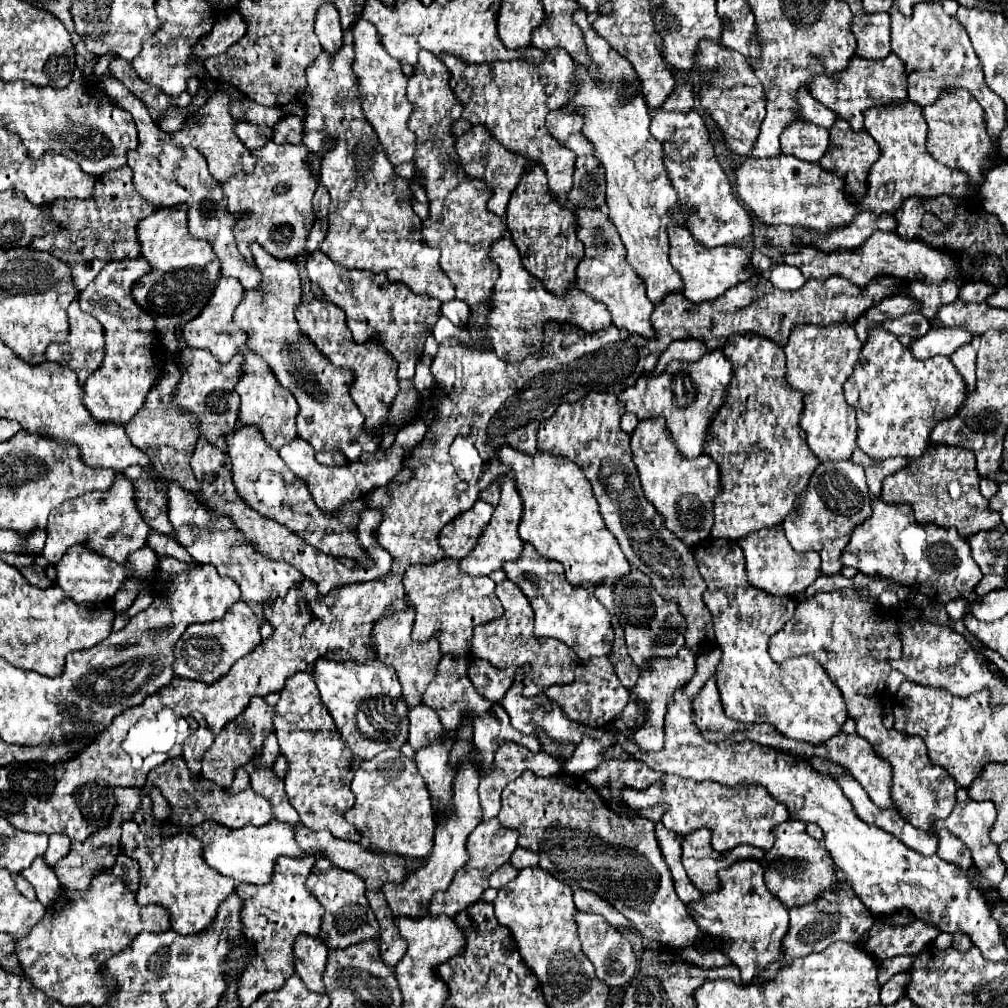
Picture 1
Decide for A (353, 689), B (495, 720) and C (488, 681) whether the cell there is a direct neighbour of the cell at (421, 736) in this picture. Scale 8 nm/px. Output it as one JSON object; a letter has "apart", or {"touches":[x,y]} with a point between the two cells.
{"A":{"touches":[408,726]},"B":{"touches":[436,715]},"C":"apart"}

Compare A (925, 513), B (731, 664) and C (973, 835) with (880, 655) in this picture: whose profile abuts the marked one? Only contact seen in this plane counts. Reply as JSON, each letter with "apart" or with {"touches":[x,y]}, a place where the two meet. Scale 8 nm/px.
{"A":"apart","B":{"touches":[807,656]},"C":{"touches":[954,834]}}

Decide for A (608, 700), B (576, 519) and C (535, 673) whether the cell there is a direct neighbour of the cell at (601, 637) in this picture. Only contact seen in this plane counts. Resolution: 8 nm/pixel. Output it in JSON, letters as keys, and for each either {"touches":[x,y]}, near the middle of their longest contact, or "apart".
{"A":{"touches":[593,658]},"B":{"touches":[560,563]},"C":{"touches":[533,621]}}

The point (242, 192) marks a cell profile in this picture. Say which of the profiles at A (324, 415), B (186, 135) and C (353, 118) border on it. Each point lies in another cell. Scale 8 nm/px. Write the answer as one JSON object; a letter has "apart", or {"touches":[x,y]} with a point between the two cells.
{"A":{"touches":[267,252]},"B":{"touches":[243,170]},"C":{"touches":[306,146]}}

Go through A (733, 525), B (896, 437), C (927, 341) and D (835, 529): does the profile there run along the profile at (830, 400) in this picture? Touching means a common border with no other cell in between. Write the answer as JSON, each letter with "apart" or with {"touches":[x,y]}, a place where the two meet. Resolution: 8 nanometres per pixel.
{"A":{"touches":[802,407]},"B":{"touches":[846,400]},"C":"apart","D":{"touches":[835,460]}}

